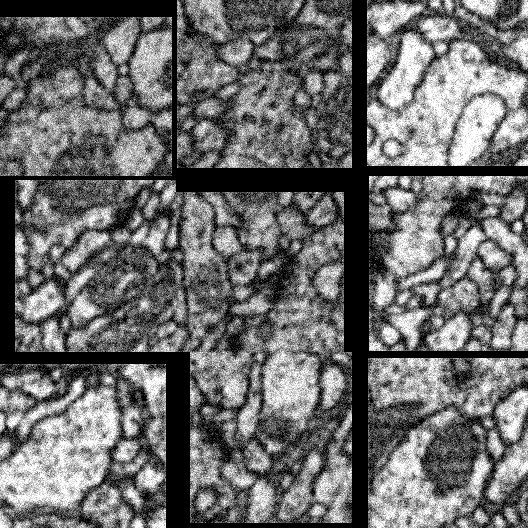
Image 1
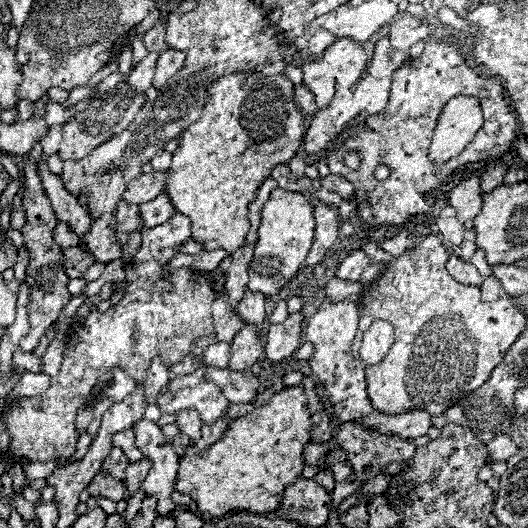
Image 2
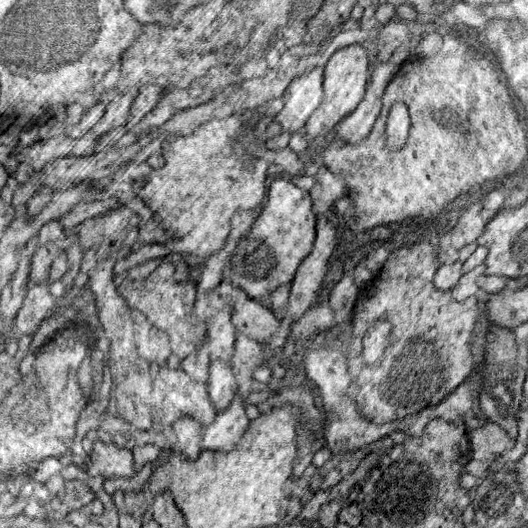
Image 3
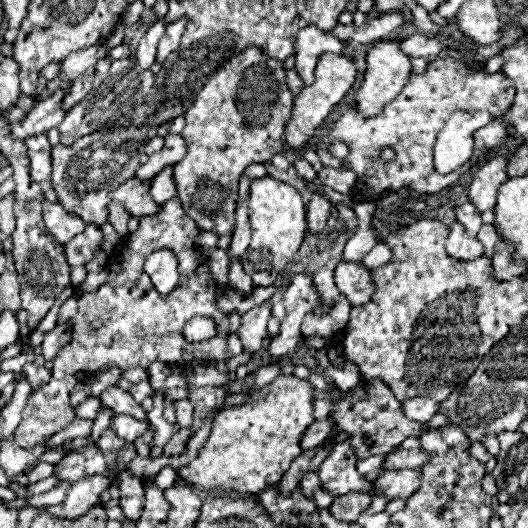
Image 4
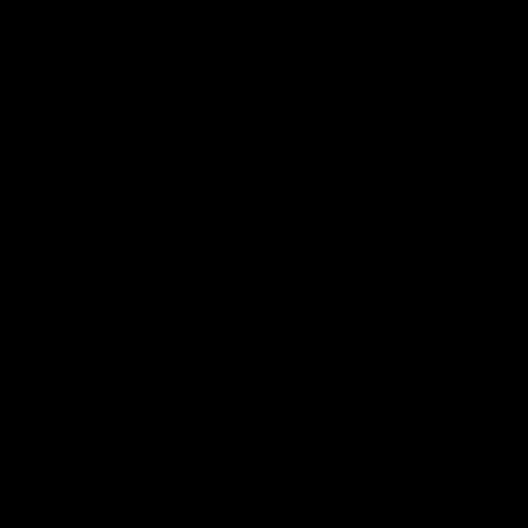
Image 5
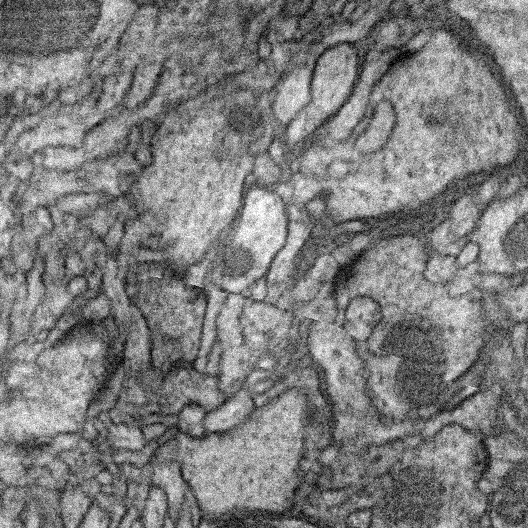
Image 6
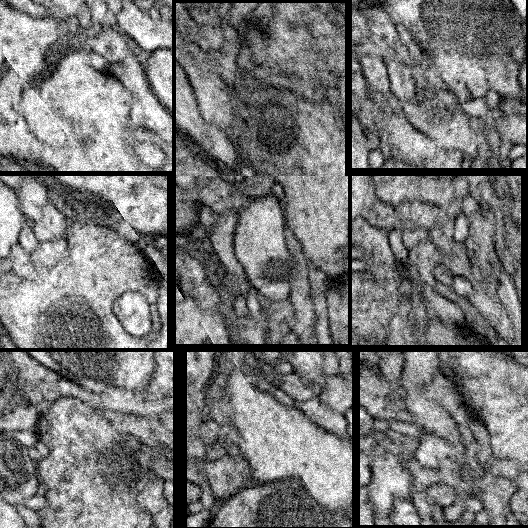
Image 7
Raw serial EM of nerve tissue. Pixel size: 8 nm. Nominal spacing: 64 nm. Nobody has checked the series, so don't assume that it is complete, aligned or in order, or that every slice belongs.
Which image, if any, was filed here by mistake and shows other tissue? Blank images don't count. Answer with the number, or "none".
none

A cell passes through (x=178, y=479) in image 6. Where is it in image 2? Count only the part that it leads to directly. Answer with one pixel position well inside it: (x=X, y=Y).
(x=161, y=480)

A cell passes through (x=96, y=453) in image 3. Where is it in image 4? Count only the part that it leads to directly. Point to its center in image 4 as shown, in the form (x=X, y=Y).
(x=127, y=429)

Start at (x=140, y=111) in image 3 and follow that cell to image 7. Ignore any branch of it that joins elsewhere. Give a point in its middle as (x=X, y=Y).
(x=374, y=72)

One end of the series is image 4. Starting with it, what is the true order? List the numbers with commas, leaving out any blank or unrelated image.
4, 1, 2, 7, 6, 3

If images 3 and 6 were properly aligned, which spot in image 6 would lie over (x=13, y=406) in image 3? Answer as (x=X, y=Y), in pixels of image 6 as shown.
(x=29, y=390)

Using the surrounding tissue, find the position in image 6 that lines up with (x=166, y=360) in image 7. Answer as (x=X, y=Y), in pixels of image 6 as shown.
(x=359, y=377)

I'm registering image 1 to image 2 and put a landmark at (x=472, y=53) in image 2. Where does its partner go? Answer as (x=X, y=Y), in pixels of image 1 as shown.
(x=495, y=51)

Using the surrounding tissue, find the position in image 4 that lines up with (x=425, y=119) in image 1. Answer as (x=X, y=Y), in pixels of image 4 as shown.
(x=403, y=132)

